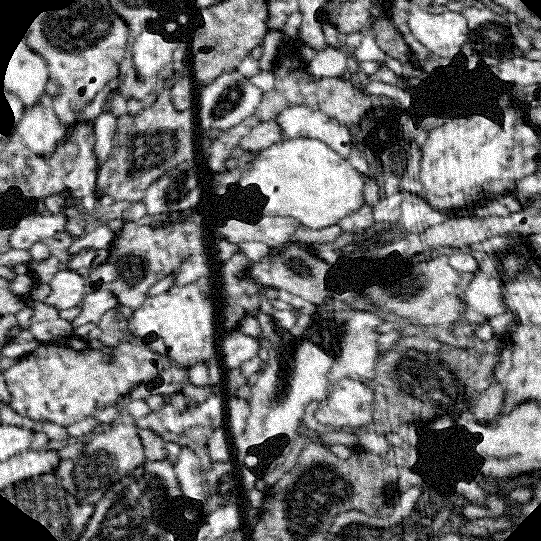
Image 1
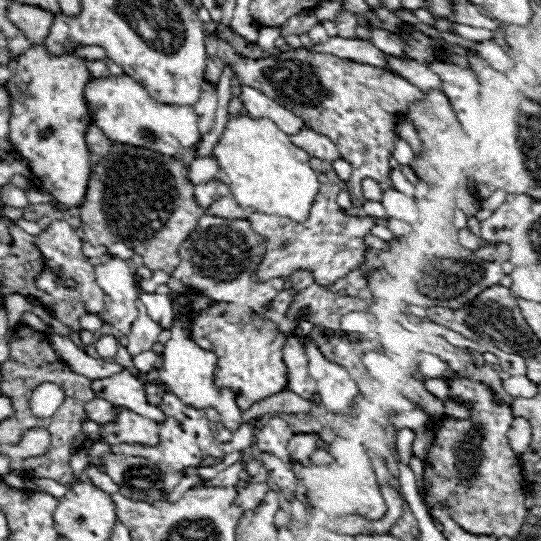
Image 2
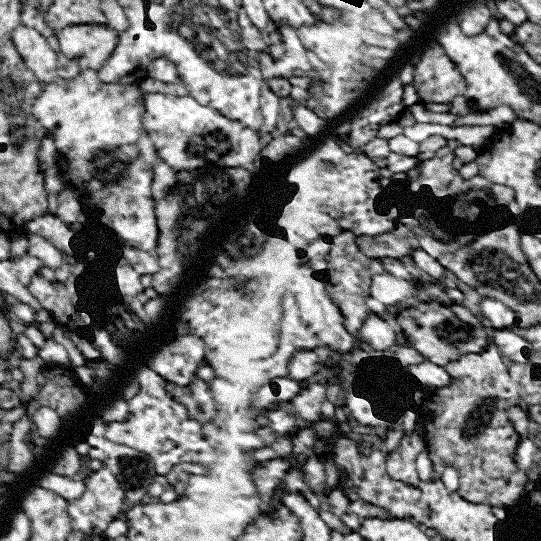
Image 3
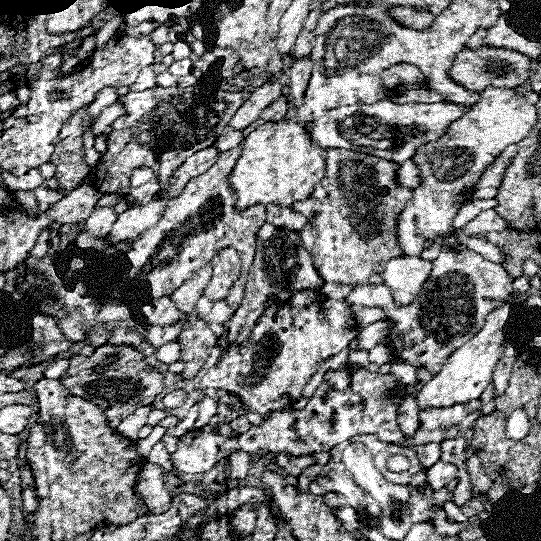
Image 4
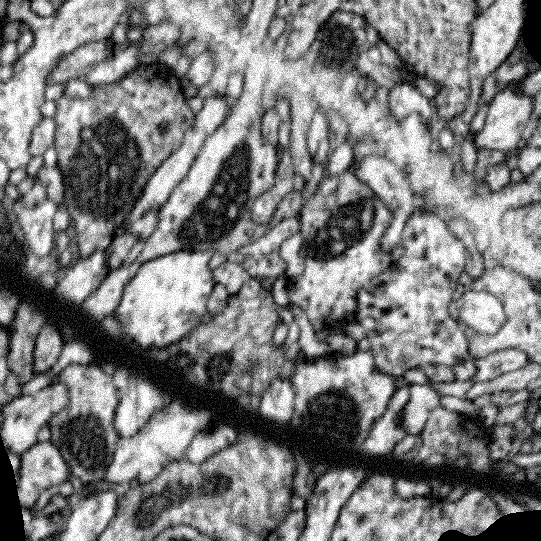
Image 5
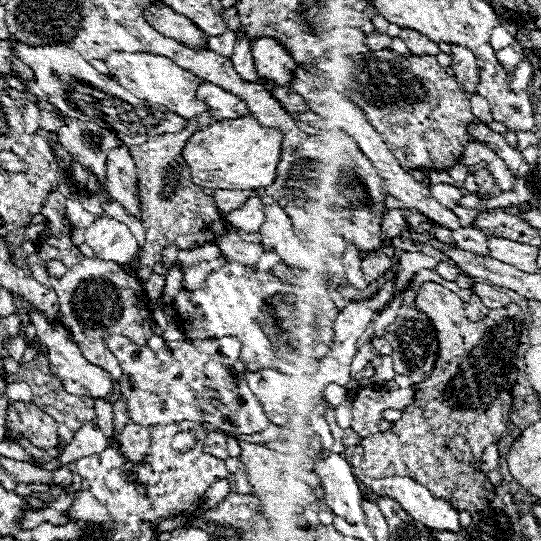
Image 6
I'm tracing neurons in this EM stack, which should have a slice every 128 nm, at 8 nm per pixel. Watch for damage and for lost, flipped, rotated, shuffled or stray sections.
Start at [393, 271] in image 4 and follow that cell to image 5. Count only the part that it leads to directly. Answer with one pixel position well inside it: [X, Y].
[276, 408]

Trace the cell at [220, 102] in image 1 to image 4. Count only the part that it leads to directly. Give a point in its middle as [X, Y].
[99, 222]

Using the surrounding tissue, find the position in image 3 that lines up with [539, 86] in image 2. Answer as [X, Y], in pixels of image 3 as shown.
[511, 29]

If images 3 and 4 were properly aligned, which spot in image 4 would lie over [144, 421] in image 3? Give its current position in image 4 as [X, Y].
[381, 449]

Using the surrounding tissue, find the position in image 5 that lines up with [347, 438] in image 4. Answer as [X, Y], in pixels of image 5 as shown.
[447, 301]

